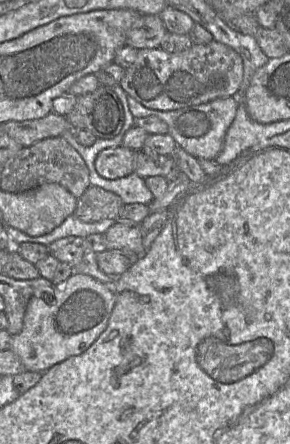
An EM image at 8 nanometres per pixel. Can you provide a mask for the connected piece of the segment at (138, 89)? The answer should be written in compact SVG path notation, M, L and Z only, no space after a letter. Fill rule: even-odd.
M212 40L177 53L162 49L139 49L136 61L125 69L119 84L127 95L147 108L175 110L236 96L242 79L241 55L233 48Z

